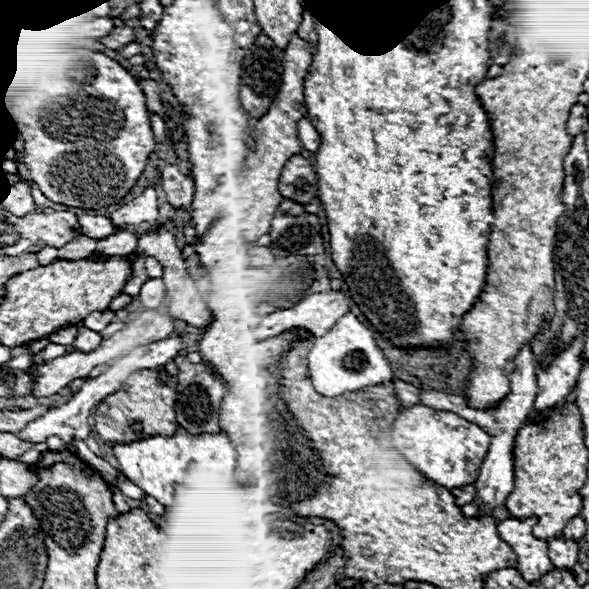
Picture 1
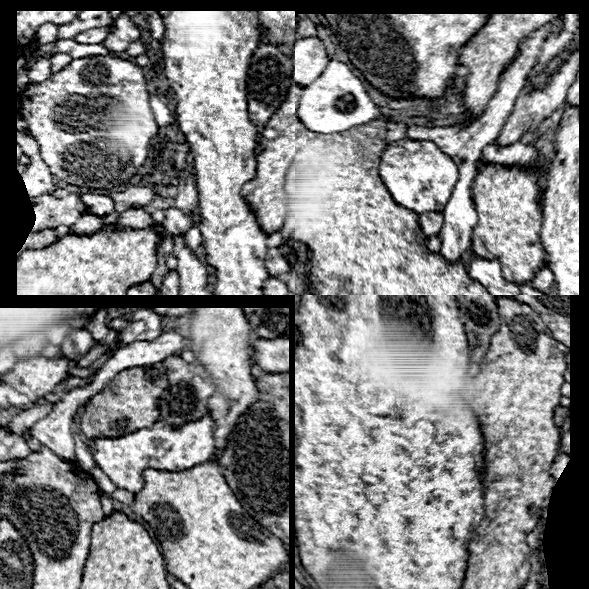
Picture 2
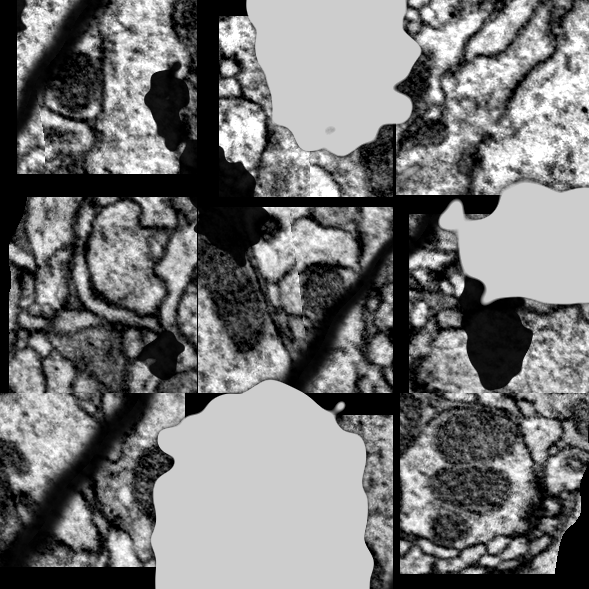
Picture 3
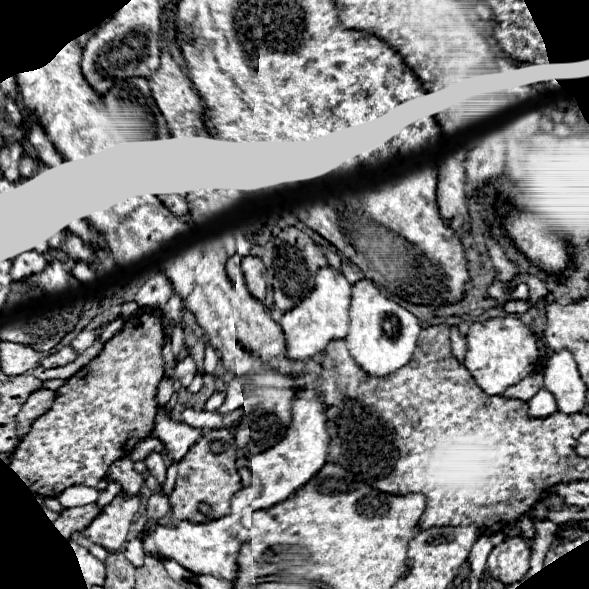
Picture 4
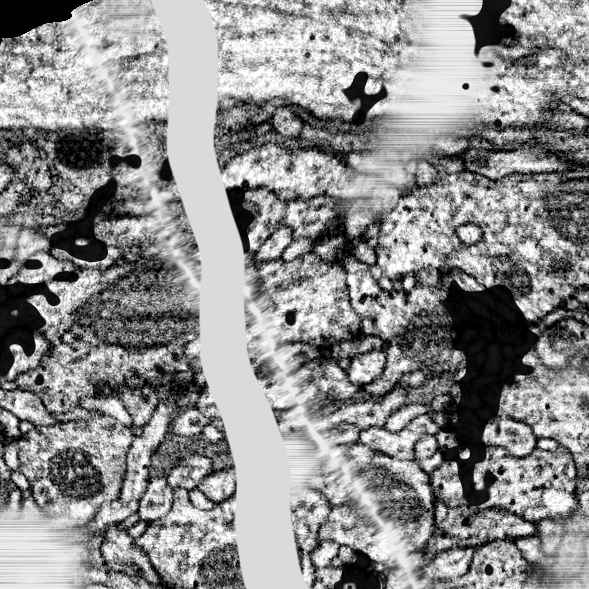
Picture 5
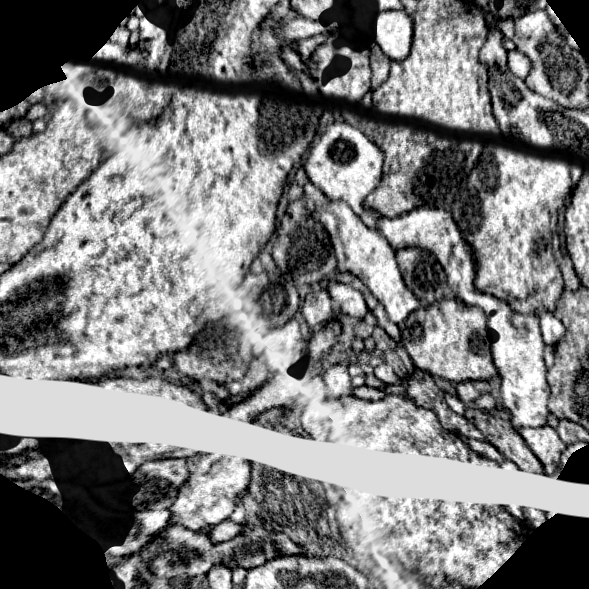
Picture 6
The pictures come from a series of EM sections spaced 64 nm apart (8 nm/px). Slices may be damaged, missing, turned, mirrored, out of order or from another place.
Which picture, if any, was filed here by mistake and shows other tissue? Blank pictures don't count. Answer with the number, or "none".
5

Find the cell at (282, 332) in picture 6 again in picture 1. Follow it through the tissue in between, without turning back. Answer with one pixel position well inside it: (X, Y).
(260, 258)

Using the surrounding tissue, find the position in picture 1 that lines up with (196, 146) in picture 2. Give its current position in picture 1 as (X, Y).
(191, 154)

